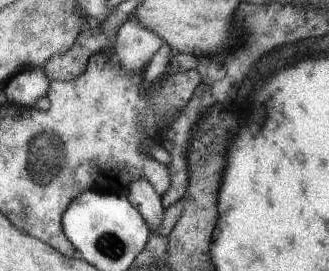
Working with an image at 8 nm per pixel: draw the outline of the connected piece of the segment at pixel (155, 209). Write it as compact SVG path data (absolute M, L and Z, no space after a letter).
M133 179L126 193L132 204L145 216L150 232L155 234L161 224L164 204L156 188L147 179Z

